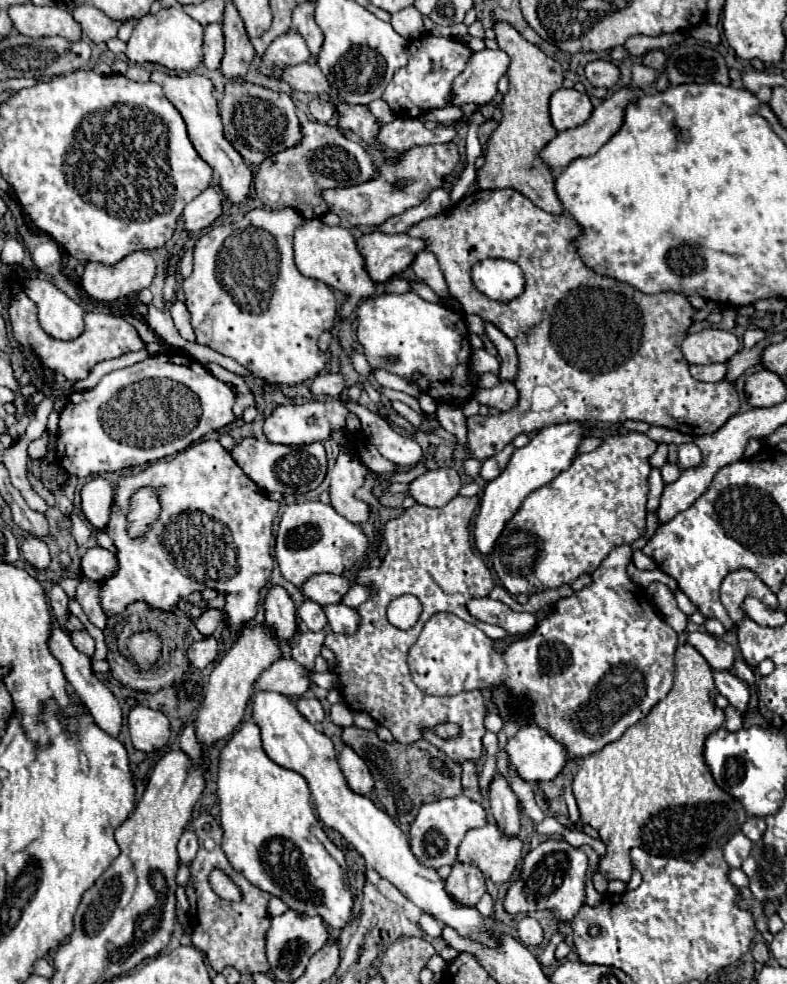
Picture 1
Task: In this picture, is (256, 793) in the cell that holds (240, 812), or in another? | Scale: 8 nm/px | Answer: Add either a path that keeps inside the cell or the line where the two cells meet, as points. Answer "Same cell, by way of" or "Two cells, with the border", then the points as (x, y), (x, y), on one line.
Same cell, by way of (252, 810)

